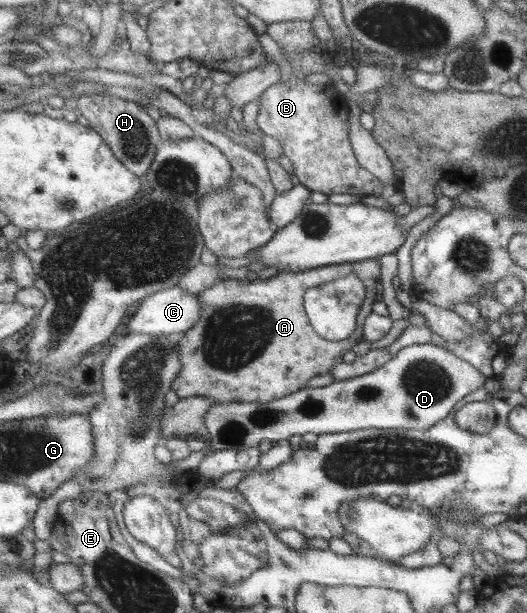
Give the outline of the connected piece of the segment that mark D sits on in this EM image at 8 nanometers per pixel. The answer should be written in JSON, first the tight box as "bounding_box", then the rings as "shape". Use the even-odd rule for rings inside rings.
{"bounding_box":[206,343,487,451],"shape":[[[431,343],[412,344],[398,351],[382,367],[360,377],[336,380],[319,388],[304,388],[298,393],[277,399],[272,403],[218,402],[209,411],[206,423],[212,432],[211,451],[260,447],[264,439],[282,441],[294,435],[310,432],[320,434],[346,433],[361,429],[419,429],[425,430],[446,418],[449,412],[468,393],[487,384],[486,376],[470,362],[460,359],[448,349]]]}

